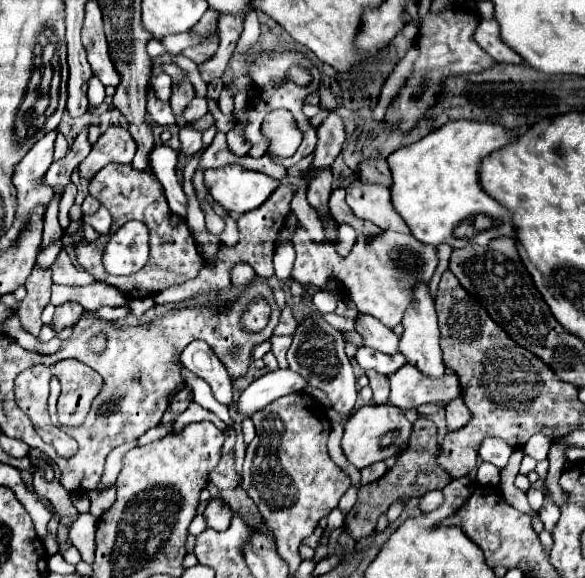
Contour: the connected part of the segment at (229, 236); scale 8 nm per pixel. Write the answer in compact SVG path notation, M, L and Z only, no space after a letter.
M216 201L212 203L212 209L216 211L216 215L220 215L222 219L224 219L224 223L226 223L226 227L224 227L224 231L220 233L220 241L222 243L226 243L226 245L236 245L236 241L238 241L238 229L236 229L236 221L226 213L226 209L224 207L220 207Z

